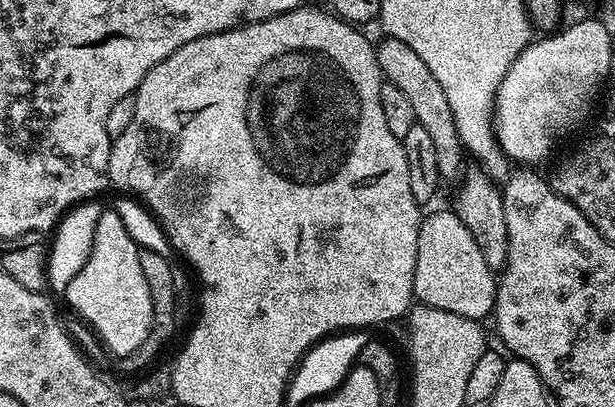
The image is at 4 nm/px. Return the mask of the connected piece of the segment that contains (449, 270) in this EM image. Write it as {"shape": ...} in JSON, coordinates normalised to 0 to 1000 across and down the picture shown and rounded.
{"shape":[[[738,514],[707,516],[683,543],[675,732],[686,749],[717,757],[717,767],[743,767],[743,776],[785,786],[790,771],[793,779],[803,764],[807,700],[807,666],[789,649],[789,629],[782,629],[763,560],[750,550]]]}

